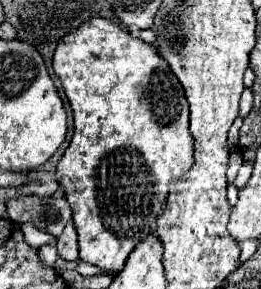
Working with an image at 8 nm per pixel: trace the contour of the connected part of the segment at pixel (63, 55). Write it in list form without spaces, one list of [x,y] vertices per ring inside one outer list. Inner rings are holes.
[[[94,17],[94,19],[86,21],[82,27],[78,27],[72,33],[68,33],[58,43],[58,47],[54,51],[54,73],[62,81],[64,93],[68,97],[72,113],[74,113],[74,135],[72,135],[72,141],[70,141],[68,149],[64,151],[62,159],[58,161],[56,181],[64,189],[64,197],[70,203],[70,209],[72,209],[72,219],[74,219],[74,225],[76,225],[76,231],[78,231],[78,239],[80,239],[80,259],[88,261],[92,265],[98,265],[104,271],[120,271],[124,267],[128,255],[134,251],[134,247],[142,239],[146,239],[150,233],[154,233],[158,217],[162,215],[164,205],[166,205],[166,195],[168,195],[170,183],[174,179],[178,179],[178,177],[184,177],[186,171],[190,171],[190,167],[194,163],[194,157],[192,157],[192,153],[194,153],[194,139],[192,139],[192,135],[188,131],[188,101],[184,97],[180,81],[172,75],[172,69],[168,67],[168,63],[162,57],[158,57],[154,45],[148,45],[142,39],[132,37],[120,25],[116,25],[116,23],[108,21],[108,19],[100,19],[100,17]]]

